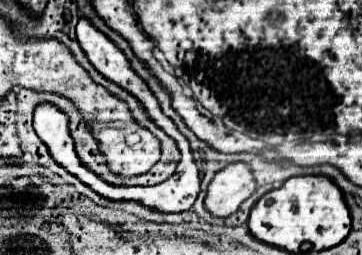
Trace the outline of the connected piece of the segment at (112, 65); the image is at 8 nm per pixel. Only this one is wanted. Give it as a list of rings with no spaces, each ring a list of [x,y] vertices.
[[[83,18],[79,20],[79,24],[77,24],[77,40],[81,40],[81,50],[85,52],[88,60],[95,67],[97,72],[135,96],[142,103],[148,117],[156,125],[159,120],[168,118],[162,112],[157,99],[153,96],[153,93],[149,90],[147,84],[131,70],[131,66],[129,66],[127,58],[123,56],[123,52],[121,52],[121,50],[119,50],[105,34],[101,34],[97,28],[93,28],[89,20],[83,20]]]

